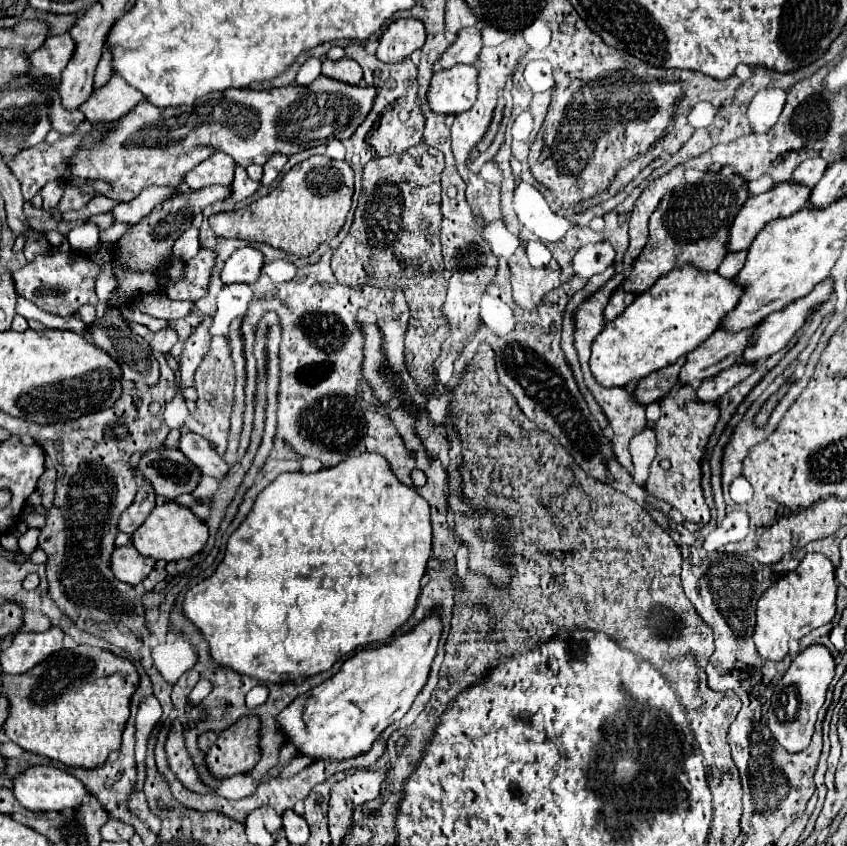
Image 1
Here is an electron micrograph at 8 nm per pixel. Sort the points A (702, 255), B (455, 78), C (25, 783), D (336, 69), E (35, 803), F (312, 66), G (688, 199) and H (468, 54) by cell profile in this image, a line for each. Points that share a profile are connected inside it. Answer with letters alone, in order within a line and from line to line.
A G
B
C E
D
F
H

